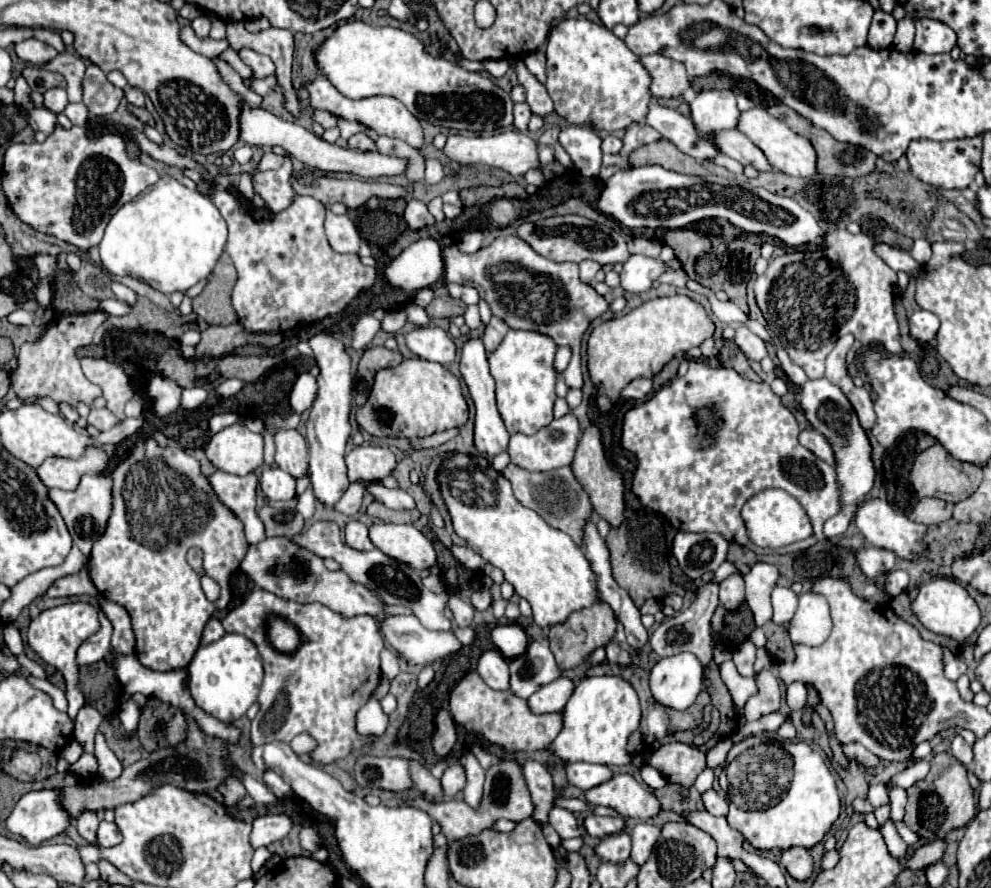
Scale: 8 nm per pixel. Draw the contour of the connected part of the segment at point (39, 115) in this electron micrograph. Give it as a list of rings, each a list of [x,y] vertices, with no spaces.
[[[33,108],[27,112],[27,120],[29,120],[29,126],[33,130],[41,130],[45,134],[51,134],[53,128],[57,126],[57,114],[47,110],[47,108]]]

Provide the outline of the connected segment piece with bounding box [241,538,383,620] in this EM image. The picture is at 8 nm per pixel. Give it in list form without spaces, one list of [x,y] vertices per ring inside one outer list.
[[[265,538],[263,542],[249,546],[249,552],[241,562],[241,570],[255,582],[255,586],[285,600],[299,604],[319,602],[343,616],[371,614],[375,620],[383,620],[383,602],[379,602],[363,584],[353,582],[343,570],[327,570],[323,558],[301,548],[291,538]]]

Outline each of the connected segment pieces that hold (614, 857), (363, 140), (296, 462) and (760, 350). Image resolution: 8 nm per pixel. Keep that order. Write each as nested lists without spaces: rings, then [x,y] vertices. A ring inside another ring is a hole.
[[[619,832],[619,834],[613,834],[609,838],[605,838],[597,848],[595,852],[599,854],[601,860],[605,862],[615,862],[615,864],[621,864],[629,858],[629,852],[631,852],[631,836],[627,832]]]
[[[355,134],[349,138],[349,148],[355,150],[377,150],[377,144],[367,134]]]
[[[279,430],[275,434],[275,462],[281,470],[299,478],[307,474],[307,442],[297,430]]]
[[[739,326],[737,334],[735,334],[735,342],[737,346],[745,352],[745,356],[749,360],[757,360],[761,362],[767,356],[767,342],[763,342],[759,336],[755,336],[749,328]]]

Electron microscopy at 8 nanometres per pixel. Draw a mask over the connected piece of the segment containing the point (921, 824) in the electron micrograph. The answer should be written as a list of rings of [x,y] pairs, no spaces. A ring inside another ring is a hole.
[[[937,754],[933,758],[927,778],[919,780],[907,788],[907,806],[905,806],[905,824],[921,838],[933,840],[941,832],[965,826],[975,816],[975,794],[967,780],[967,768],[953,758],[951,754]]]

